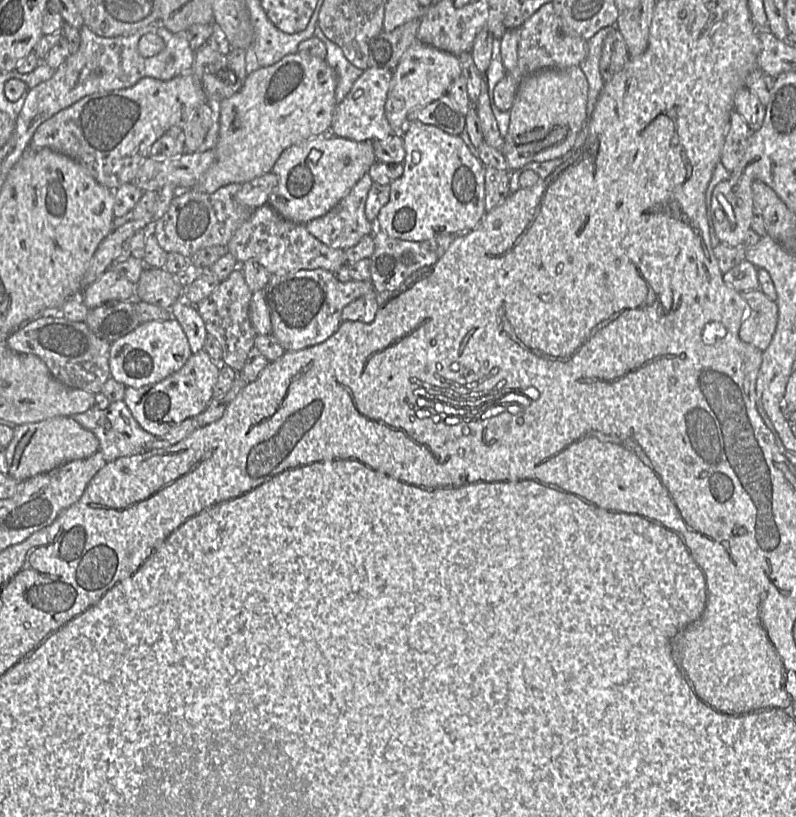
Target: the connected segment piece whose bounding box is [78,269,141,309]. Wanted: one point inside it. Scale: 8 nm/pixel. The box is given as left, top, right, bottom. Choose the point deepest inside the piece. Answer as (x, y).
(110, 285)

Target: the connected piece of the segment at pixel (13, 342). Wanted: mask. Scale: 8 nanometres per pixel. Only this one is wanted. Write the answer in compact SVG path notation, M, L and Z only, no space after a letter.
M59 312L24 324L10 333L5 344L14 352L38 356L53 377L70 388L98 394L111 377L109 358L112 343L98 338L86 322L70 321Z

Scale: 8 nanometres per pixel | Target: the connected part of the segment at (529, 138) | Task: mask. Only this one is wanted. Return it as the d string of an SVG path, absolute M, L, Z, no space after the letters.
M580 66L565 70L547 69L523 78L509 110L509 128L502 147L508 169L513 172L524 168L529 163L559 159L574 151L575 140L583 126L589 121L586 113L587 97L588 82Z

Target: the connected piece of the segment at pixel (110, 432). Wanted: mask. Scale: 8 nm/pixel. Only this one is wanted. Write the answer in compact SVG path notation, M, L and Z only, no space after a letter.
M124 400L113 402L108 408L91 408L84 413L71 416L78 424L91 431L99 440L99 451L107 463L121 457L137 455L151 451L150 444L156 436L146 432L133 417Z

